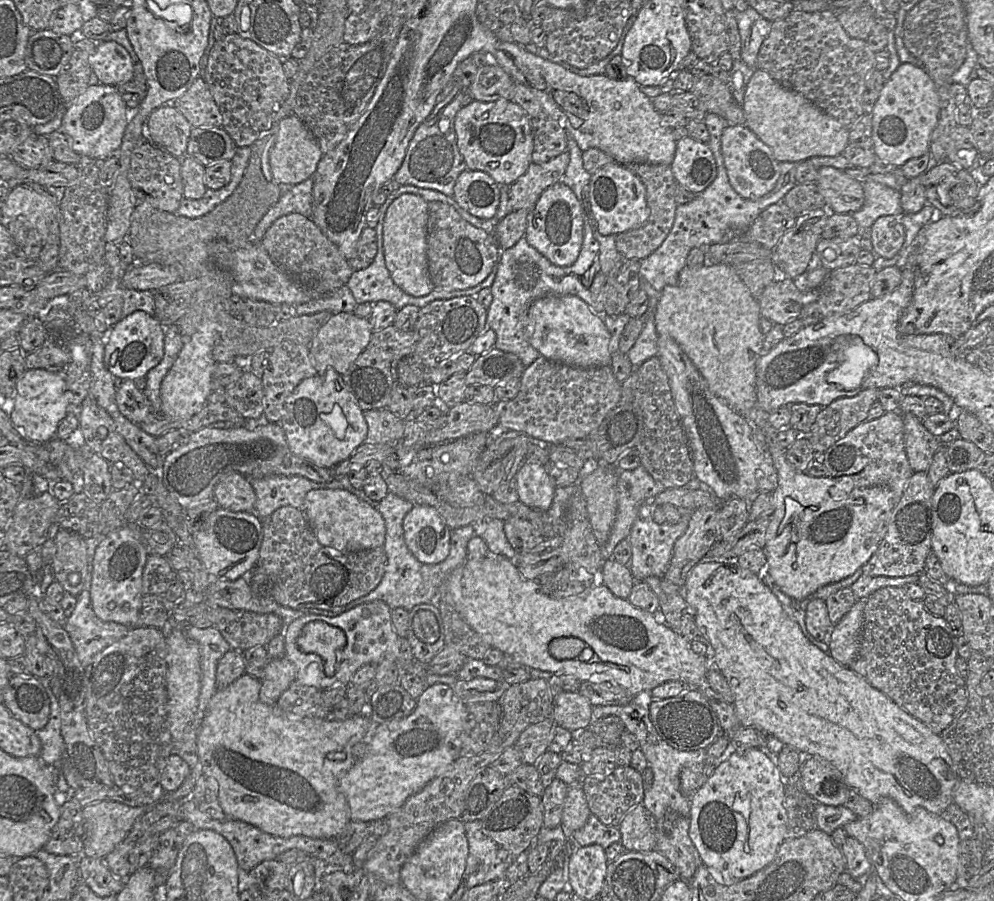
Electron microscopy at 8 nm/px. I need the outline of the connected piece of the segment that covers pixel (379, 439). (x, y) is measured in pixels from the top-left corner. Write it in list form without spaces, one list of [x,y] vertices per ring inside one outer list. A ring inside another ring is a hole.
[[[388,408],[365,411],[364,418],[368,426],[365,444],[385,444],[401,441],[405,421],[395,416]]]

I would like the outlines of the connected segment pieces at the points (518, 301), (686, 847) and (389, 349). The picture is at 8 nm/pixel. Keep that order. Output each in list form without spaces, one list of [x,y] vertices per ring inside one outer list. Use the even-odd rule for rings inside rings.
[[[569,136],[567,152],[570,161],[561,182],[572,189],[583,209],[584,239],[577,260],[568,267],[554,265],[522,237],[513,247],[503,251],[496,278],[490,287],[493,301],[487,309],[486,325],[496,333],[494,347],[515,354],[526,368],[540,357],[527,337],[527,316],[530,306],[536,300],[547,296],[573,295],[586,302],[590,309],[600,316],[605,312],[605,286],[608,276],[621,257],[616,248],[616,235],[604,236],[597,228],[590,203],[591,174],[583,166],[583,151]]]
[[[637,696],[626,705],[593,706],[592,721],[609,715],[617,716],[623,722],[625,730],[638,740],[639,748],[653,771],[653,783],[649,789],[644,790],[642,804],[656,820],[655,850],[675,866],[680,879],[690,882],[702,861],[689,836],[690,797],[680,790],[680,772],[684,767],[705,763],[707,749],[679,751],[670,746],[659,736],[650,721],[648,707],[638,704],[640,699],[641,696]]]
[[[390,325],[384,329],[373,331],[370,345],[386,352],[390,359],[400,360],[412,355],[418,342],[418,335],[414,330],[402,331]]]

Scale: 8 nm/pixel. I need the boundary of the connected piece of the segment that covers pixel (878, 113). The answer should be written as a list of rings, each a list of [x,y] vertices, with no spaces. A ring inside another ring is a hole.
[[[901,63],[885,82],[872,111],[873,151],[877,161],[902,167],[908,160],[928,153],[939,114],[940,99],[932,78],[921,67]]]

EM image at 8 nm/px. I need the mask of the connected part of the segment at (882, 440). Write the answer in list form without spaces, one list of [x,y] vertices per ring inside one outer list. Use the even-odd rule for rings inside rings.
[[[885,412],[877,419],[860,423],[824,452],[823,463],[828,472],[826,477],[852,477],[854,491],[872,486],[886,487],[892,494],[892,505],[896,506],[914,473],[905,451],[902,414]]]

